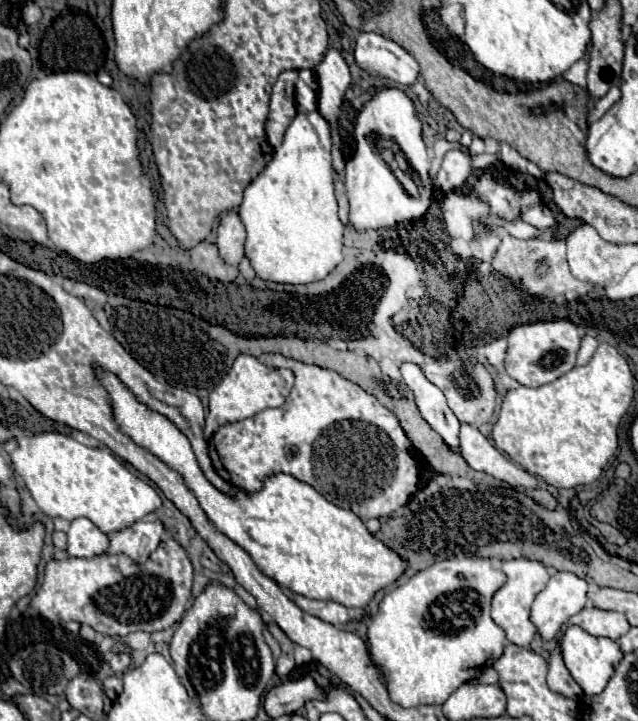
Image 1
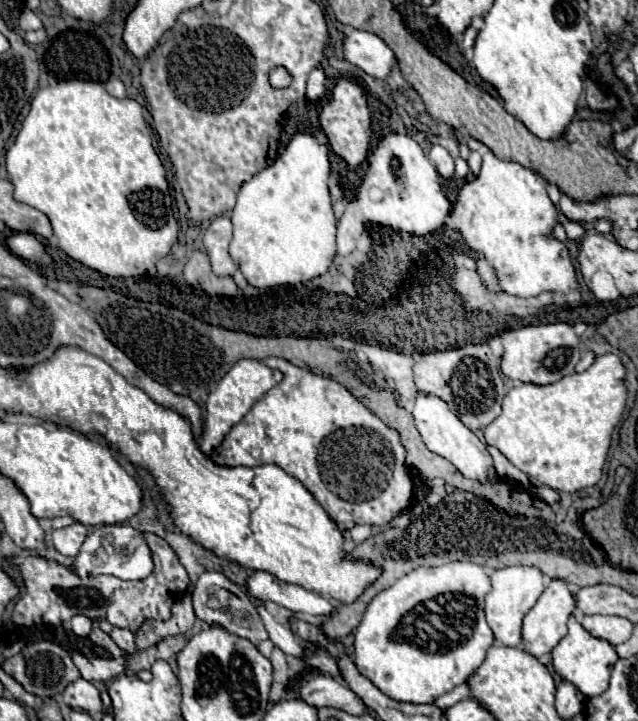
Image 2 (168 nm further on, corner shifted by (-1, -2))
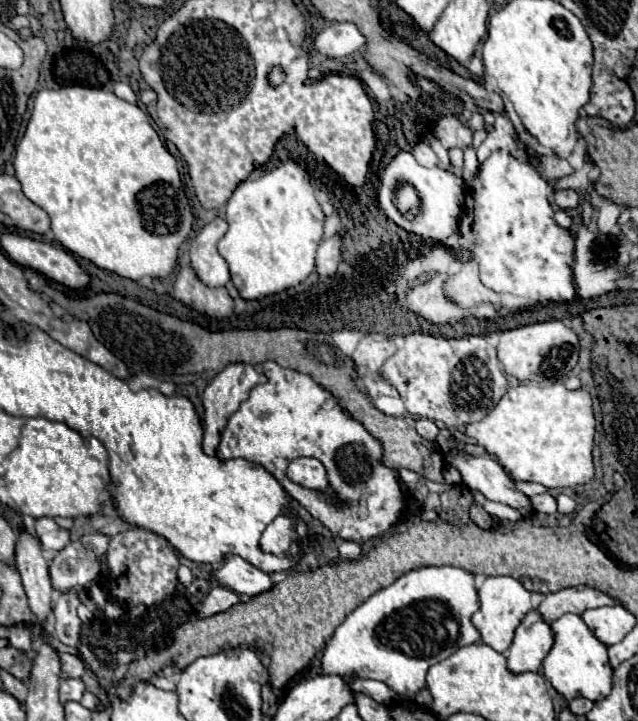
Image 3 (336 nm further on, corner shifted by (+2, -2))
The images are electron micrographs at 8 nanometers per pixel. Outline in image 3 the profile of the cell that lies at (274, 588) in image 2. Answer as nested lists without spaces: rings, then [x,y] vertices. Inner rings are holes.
[[[225,556],[223,564],[215,570],[211,570],[211,578],[217,580],[221,586],[229,588],[235,594],[245,594],[245,596],[257,596],[261,592],[267,592],[273,584],[271,578],[253,568],[247,560],[239,556]]]

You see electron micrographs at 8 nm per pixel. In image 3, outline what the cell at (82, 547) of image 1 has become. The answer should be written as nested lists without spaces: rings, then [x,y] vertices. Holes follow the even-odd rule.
[[[37,518],[35,520],[35,536],[41,542],[43,550],[61,550],[69,544],[69,530],[59,528],[53,518]]]

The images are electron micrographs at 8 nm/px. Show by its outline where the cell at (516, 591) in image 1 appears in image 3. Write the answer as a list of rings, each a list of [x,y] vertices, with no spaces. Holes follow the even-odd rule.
[[[491,576],[485,578],[479,590],[479,610],[471,616],[471,622],[479,630],[481,642],[503,654],[509,650],[513,632],[529,610],[531,610],[531,592],[527,592],[519,580],[511,576]]]

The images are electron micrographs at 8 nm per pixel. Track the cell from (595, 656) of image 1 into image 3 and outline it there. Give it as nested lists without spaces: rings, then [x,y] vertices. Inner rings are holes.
[[[565,614],[559,620],[551,622],[551,630],[555,642],[543,660],[545,678],[565,700],[573,700],[577,696],[589,698],[593,702],[603,700],[613,688],[613,670],[609,666],[607,646],[595,638],[595,634],[577,614]]]

